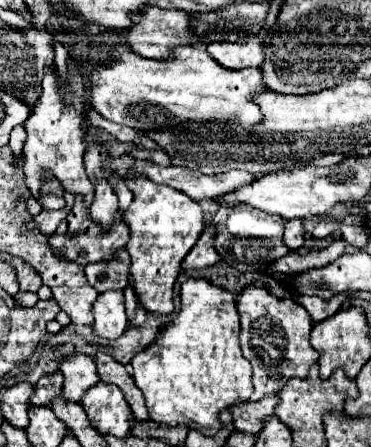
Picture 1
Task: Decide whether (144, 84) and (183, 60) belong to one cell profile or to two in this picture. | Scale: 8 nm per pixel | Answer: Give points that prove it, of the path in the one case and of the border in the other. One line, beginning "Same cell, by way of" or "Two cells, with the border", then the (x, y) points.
Same cell, by way of (165, 80)

